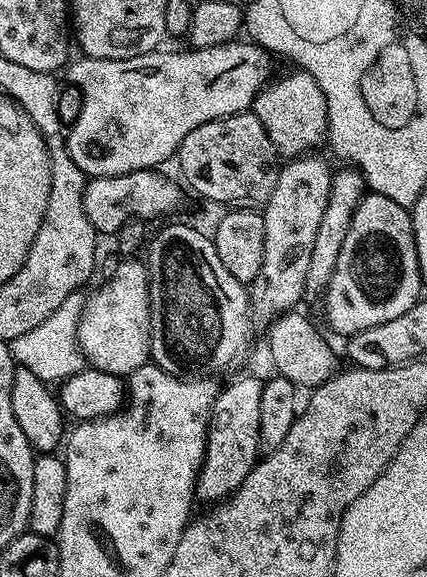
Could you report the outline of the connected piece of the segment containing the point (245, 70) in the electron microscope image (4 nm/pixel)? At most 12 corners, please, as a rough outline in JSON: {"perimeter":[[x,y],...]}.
{"perimeter":[[235,39],[71,60],[87,178],[157,170],[245,113],[271,54]]}

